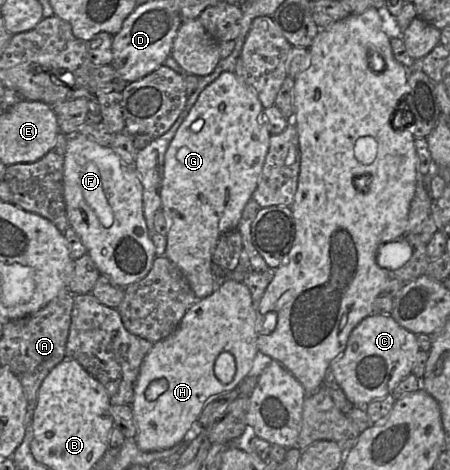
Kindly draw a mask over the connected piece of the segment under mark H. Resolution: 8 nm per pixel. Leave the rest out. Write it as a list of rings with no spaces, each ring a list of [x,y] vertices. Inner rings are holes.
[[[227,279],[211,295],[197,301],[168,337],[153,344],[140,366],[131,402],[137,427],[134,439],[141,451],[162,451],[181,443],[192,424],[198,421],[207,401],[235,389],[249,375],[258,351],[255,319],[256,311],[249,289],[241,282]],[[223,352],[230,353],[236,364],[235,375],[228,384],[222,384],[214,374],[215,360]]]

